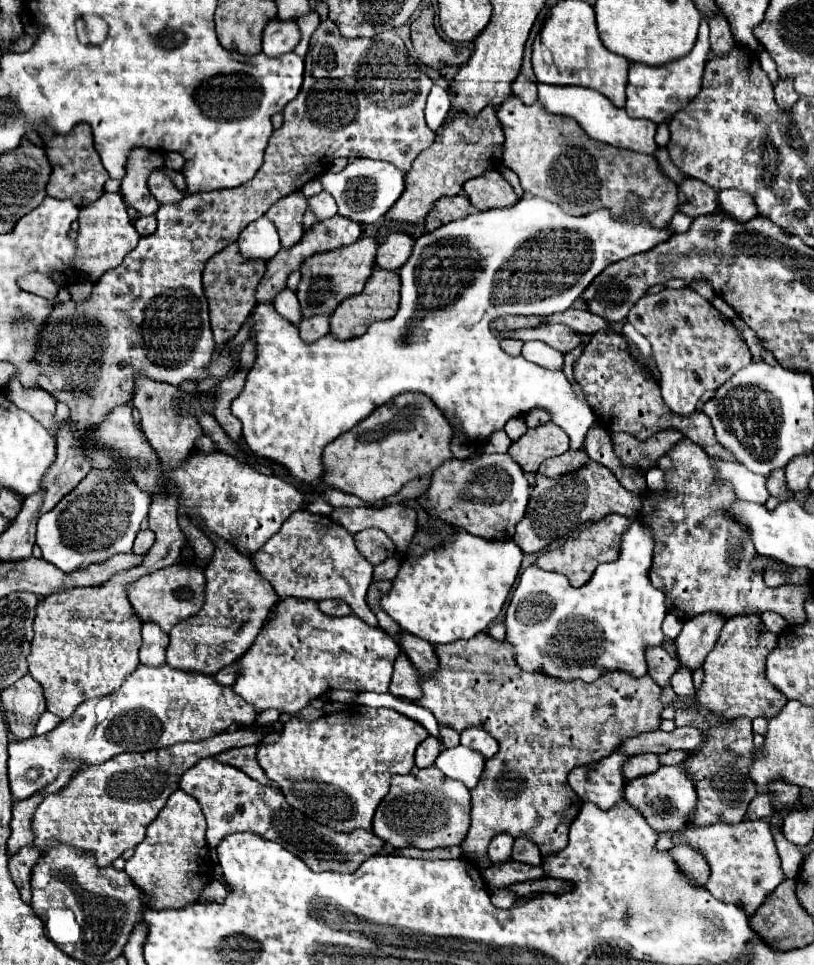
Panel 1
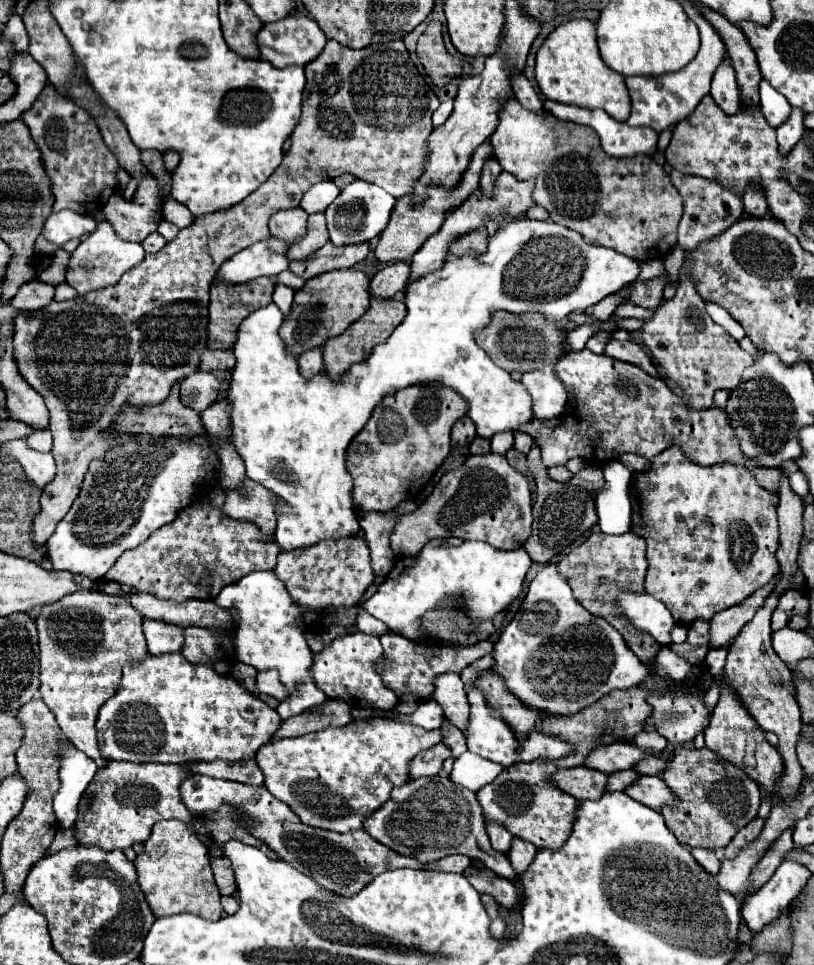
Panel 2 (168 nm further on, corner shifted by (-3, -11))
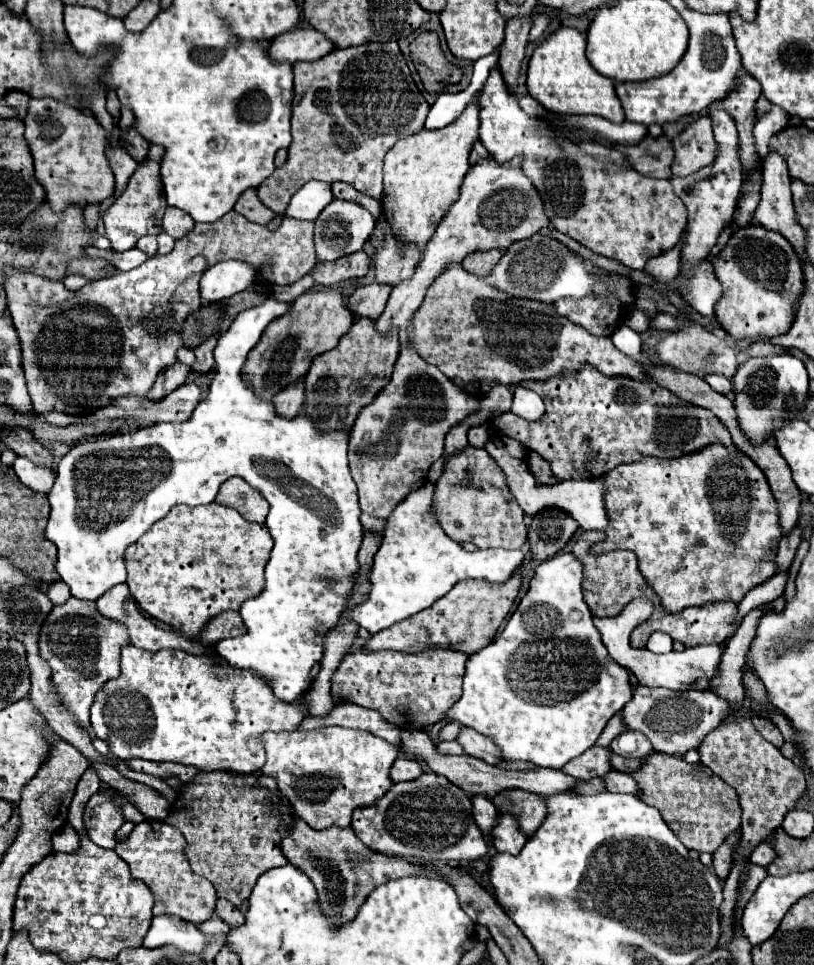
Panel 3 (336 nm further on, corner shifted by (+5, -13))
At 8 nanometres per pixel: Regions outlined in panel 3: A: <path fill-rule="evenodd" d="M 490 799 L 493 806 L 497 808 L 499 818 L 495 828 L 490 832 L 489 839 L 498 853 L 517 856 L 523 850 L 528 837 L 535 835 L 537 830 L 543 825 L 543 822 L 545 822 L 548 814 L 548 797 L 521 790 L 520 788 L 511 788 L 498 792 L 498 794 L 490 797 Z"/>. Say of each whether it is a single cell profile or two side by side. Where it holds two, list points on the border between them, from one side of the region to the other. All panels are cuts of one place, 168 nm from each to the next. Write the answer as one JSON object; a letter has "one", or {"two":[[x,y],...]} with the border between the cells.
{"A":{"two":[[498,811],[510,813],[517,823],[517,827],[528,836]]}}

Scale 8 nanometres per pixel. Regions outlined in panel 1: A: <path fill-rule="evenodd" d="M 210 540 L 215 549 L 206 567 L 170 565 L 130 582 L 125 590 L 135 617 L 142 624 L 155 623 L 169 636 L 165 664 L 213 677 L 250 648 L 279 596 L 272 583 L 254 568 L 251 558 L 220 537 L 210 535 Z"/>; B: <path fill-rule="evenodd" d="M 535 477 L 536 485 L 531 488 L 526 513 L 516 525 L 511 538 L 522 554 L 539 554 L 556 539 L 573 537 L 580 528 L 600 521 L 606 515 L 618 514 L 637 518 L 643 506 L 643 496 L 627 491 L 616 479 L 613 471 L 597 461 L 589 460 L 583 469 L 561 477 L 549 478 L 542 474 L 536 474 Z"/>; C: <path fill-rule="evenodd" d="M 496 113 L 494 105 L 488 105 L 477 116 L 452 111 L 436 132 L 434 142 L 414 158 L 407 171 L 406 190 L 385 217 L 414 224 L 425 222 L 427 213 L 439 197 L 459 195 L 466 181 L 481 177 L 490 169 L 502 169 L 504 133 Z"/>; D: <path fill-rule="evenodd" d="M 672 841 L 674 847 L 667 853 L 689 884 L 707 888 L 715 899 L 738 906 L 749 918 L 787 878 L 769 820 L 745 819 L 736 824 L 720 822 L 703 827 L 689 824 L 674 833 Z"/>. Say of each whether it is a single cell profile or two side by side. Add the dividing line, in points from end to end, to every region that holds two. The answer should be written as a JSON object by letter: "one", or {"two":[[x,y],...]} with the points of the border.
{"A":{"two":[[203,568],[205,587],[201,607],[193,614],[180,620],[166,633]]},"B":"one","C":"one","D":{"two":[[674,846],[686,843],[705,858],[709,867],[706,887]]}}

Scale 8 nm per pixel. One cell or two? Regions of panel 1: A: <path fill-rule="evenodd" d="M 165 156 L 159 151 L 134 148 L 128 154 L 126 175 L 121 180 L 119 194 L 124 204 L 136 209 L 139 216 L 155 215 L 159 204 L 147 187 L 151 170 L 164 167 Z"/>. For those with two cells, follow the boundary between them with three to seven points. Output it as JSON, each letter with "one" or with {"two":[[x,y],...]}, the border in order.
{"A":"one"}

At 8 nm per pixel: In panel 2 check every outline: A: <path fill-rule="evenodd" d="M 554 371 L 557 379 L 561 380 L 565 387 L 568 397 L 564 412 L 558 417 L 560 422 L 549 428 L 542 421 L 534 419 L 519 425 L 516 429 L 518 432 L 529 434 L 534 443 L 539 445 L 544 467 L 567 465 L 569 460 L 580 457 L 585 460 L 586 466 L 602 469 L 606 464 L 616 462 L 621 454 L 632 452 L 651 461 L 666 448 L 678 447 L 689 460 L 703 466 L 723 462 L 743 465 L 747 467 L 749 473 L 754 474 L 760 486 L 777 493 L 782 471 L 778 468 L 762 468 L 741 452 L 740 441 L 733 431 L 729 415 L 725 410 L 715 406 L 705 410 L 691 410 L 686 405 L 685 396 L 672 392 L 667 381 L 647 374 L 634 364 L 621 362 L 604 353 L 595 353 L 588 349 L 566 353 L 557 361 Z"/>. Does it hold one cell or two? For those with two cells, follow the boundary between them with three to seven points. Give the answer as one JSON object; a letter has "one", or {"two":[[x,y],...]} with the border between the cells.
{"A":"one"}

